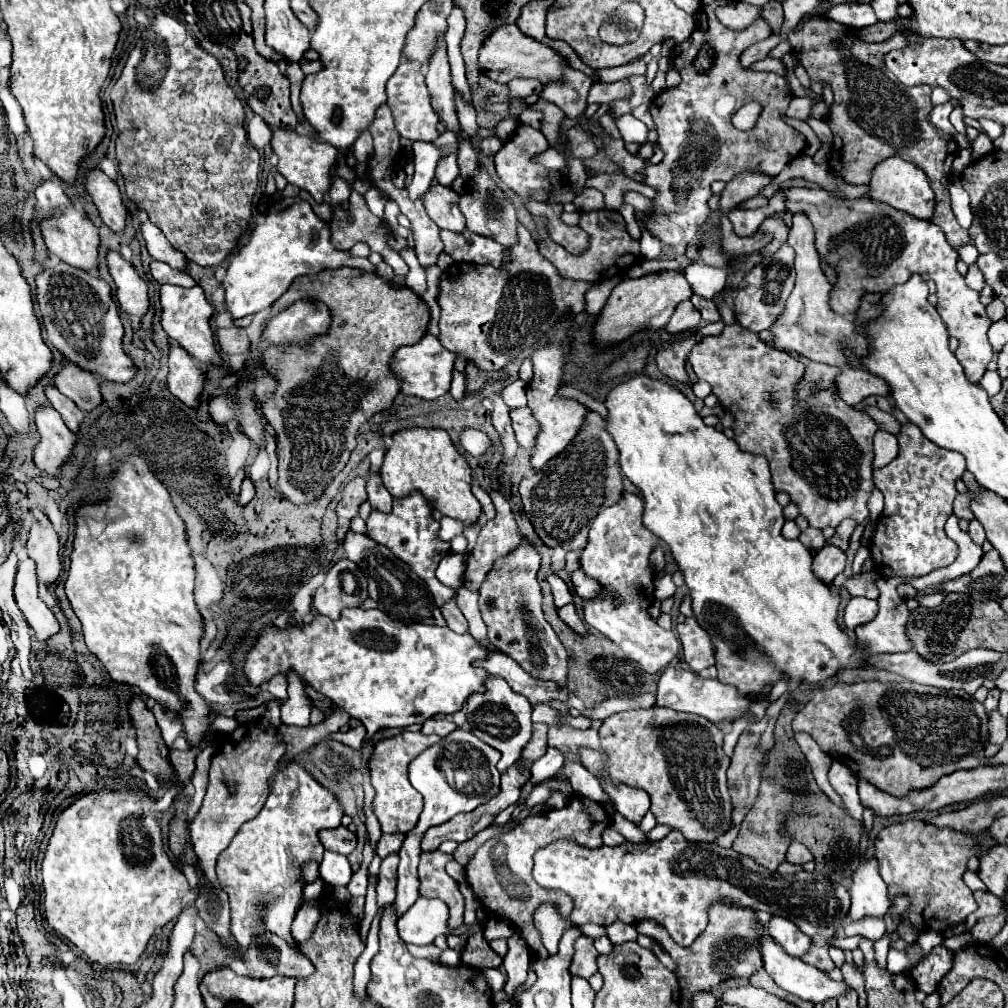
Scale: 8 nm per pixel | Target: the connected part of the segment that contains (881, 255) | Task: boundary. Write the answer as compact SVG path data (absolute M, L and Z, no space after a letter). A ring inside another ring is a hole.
M824 188L788 190L786 208L792 214L806 214L808 220L814 222L816 250L826 258L840 280L832 294L832 308L838 314L856 312L858 300L864 292L884 292L906 282L912 272L928 274L928 278L936 282L936 310L942 316L948 334L960 342L956 358L962 362L970 382L976 384L982 378L992 360L992 346L986 336L992 320L986 316L986 308L980 304L978 292L970 290L964 276L956 270L958 252L948 246L944 232L936 224L908 218L908 214L900 214L868 196L848 200ZM856 206L874 206L876 210L856 210Z

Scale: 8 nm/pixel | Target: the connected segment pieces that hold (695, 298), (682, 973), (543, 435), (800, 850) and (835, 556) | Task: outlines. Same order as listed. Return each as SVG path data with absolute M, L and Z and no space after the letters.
M692 294L690 302L702 312L702 318L706 322L722 322L722 316L720 316L720 312L718 312L718 308L716 308L716 304L712 300L706 300L706 298L698 296L698 294Z
M720 902L710 904L708 908L708 926L704 934L696 938L692 946L680 946L672 942L668 930L660 926L658 922L644 920L636 924L636 930L640 934L646 934L654 938L676 962L678 968L678 978L680 984L684 986L684 998L688 998L692 992L702 992L702 990L712 990L718 986L724 978L730 976L744 976L748 978L754 970L760 968L760 952L756 950L756 940L752 938L752 922L758 922L750 910L738 910L738 908L728 908Z
M566 318L564 322L560 322L560 326L548 336L552 340L552 344L548 348L536 350L532 354L532 364L534 364L534 378L532 382L526 386L526 398L528 398L528 408L532 410L534 420L538 422L538 434L536 434L536 444L534 450L530 454L530 464L534 470L540 470L550 458L554 458L556 454L560 454L564 450L564 446L568 446L568 442L578 434L578 428L584 420L584 414L588 412L582 404L578 404L576 400L560 400L556 398L556 388L560 386L562 380L562 348L560 344L566 338L566 328L570 326L570 320Z
M792 842L790 848L788 848L788 852L786 852L786 860L792 862L792 864L800 864L802 866L802 864L806 864L806 862L812 860L812 854L808 854L808 850L804 846Z
M824 546L816 552L812 560L812 572L816 578L820 578L824 584L832 586L832 580L844 572L846 566L846 554L836 546Z

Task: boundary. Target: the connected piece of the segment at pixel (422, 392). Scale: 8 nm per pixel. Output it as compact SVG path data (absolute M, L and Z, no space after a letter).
M430 332L422 336L420 342L412 346L398 348L390 358L390 374L400 382L400 394L402 396L416 396L424 400L436 400L442 394L448 392L450 380L452 380L452 368L454 368L456 354L450 354Z

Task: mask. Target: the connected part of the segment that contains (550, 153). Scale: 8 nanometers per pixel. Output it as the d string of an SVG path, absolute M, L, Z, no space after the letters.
M548 148L544 154L534 156L534 162L544 164L546 168L564 168L564 166L566 166L564 156L562 156L562 154L558 154L558 150L554 150L554 148Z

